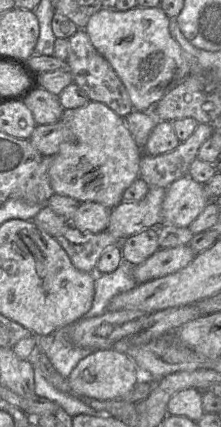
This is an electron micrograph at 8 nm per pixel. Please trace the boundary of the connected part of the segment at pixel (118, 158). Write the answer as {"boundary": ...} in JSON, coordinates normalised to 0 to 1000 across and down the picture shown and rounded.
{"boundary":[[[403,237],[371,251],[290,258],[276,281],[317,307],[317,326],[276,337],[231,377],[222,419],[244,450],[357,473],[439,473],[511,489],[557,471],[561,447],[633,415],[629,384],[647,358],[561,276],[457,239]]]}

